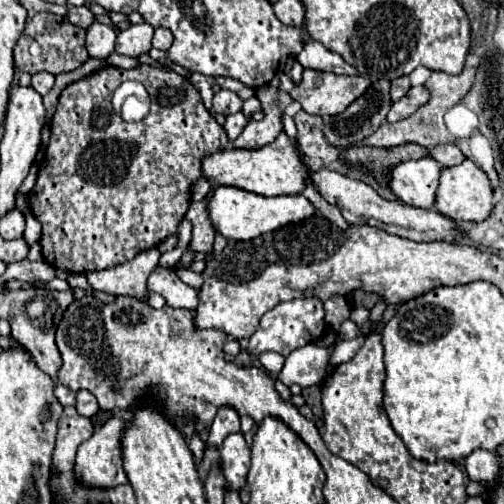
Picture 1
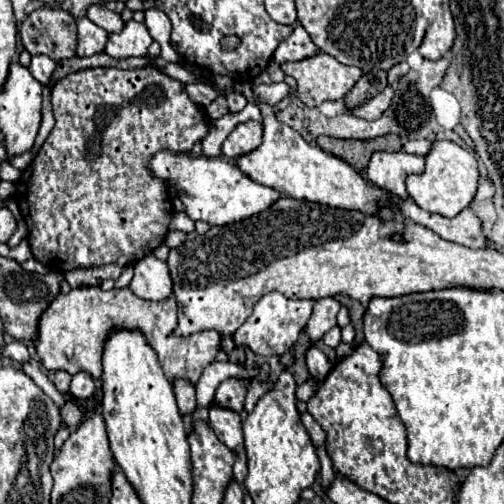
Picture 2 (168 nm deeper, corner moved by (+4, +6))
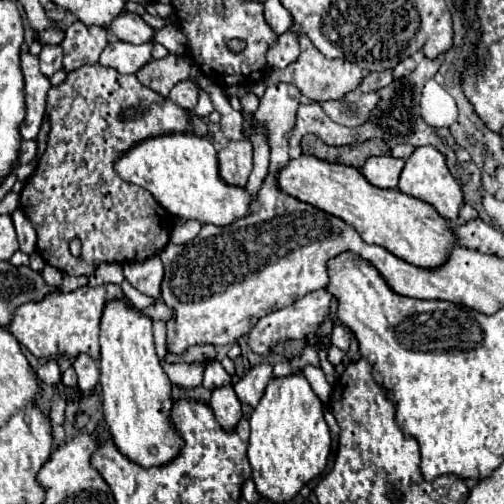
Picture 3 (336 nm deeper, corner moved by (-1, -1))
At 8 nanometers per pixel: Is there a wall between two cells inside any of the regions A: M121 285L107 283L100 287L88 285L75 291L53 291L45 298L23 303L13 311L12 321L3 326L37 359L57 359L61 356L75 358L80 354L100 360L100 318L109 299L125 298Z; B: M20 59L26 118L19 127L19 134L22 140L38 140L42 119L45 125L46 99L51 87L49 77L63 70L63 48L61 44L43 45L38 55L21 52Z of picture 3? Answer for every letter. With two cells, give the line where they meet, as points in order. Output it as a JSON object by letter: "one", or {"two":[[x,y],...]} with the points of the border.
{"A":"one","B":{"two":[[37,55],[39,69],[48,78]]}}

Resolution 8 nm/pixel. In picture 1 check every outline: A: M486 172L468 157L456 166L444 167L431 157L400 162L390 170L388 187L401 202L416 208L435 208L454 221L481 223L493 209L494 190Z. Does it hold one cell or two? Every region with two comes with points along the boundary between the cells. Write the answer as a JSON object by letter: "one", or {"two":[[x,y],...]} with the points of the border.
{"A":{"two":[[444,167],[437,178],[437,187],[433,199],[434,207]]}}

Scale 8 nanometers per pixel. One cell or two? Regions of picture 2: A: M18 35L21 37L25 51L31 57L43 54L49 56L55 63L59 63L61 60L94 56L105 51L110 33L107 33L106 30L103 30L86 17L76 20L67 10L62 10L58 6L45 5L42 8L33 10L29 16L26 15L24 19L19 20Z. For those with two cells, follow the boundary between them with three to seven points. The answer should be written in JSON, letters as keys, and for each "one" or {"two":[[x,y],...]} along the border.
{"A":{"two":[[76,20],[77,38],[76,56]]}}

